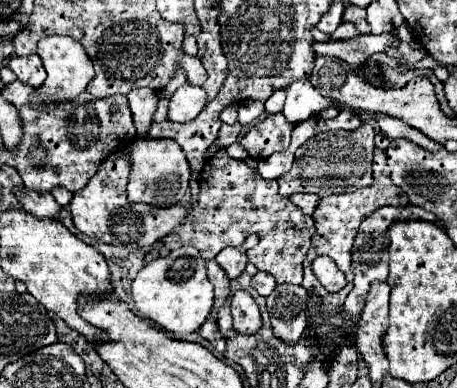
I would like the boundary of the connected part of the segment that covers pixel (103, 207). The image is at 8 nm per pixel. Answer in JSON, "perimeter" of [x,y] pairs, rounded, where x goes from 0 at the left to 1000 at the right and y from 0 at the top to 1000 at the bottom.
{"perimeter":[[[265,405],[265,410],[234,410],[217,425],[212,446],[199,456],[199,466],[160,503],[155,513],[155,554],[160,554],[160,575],[168,585],[168,595],[177,595],[182,606],[208,611],[225,626],[239,631],[278,631],[278,637],[322,637],[335,631],[339,621],[357,616],[361,606],[370,606],[387,580],[396,580],[418,539],[422,523],[414,523],[414,534],[396,534],[396,528],[379,528],[370,539],[344,539],[317,523],[287,523],[274,503],[274,482],[278,482],[278,456],[282,456],[282,410]]]}

